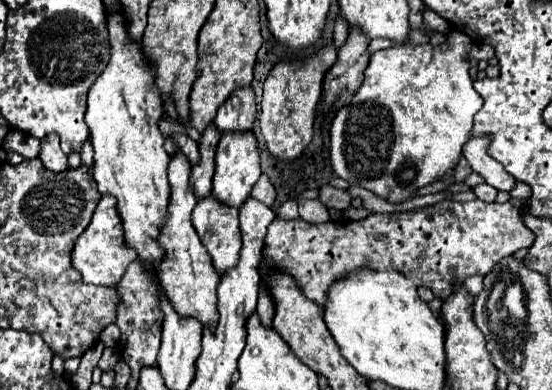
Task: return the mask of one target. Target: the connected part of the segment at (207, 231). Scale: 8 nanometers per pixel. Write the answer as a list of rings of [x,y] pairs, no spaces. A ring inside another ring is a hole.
[[[210,195],[194,207],[192,225],[200,235],[202,245],[208,249],[214,269],[220,275],[230,271],[238,263],[242,247],[238,209],[226,207]]]

